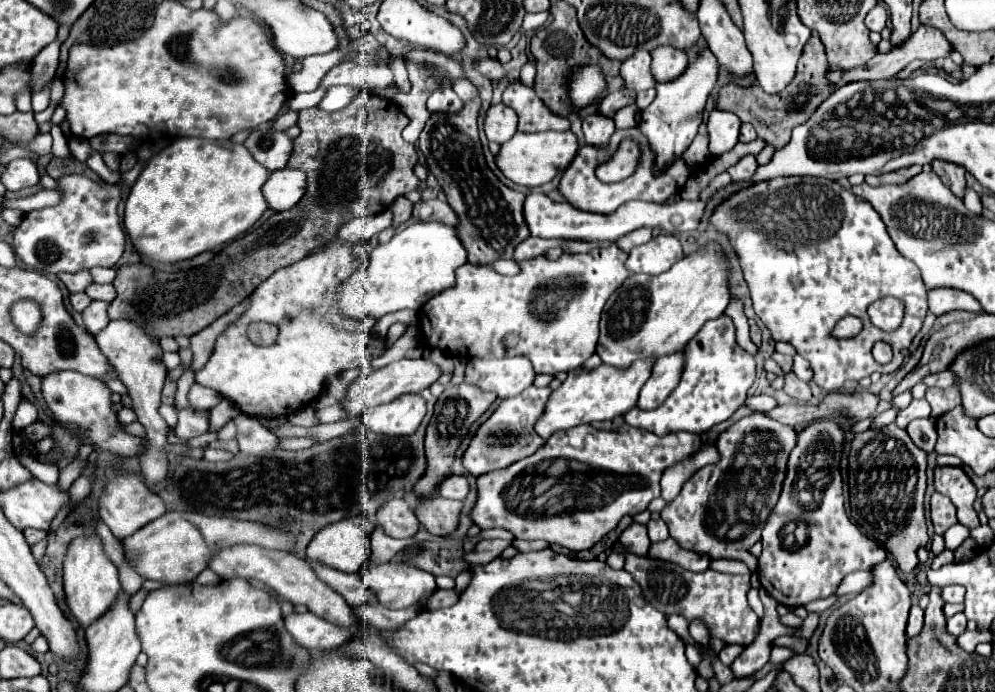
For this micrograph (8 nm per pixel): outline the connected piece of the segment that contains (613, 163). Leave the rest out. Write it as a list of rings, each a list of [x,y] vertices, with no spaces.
[[[622,141],[616,155],[608,163],[598,167],[598,179],[606,183],[626,179],[630,173],[634,173],[636,159],[638,159],[636,145],[632,141]]]

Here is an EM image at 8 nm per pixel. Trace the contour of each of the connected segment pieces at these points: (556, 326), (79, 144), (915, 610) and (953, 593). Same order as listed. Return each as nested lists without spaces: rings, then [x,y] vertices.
[[[618,243],[608,247],[594,247],[590,253],[562,253],[560,259],[552,261],[546,255],[538,255],[528,261],[518,261],[520,271],[512,277],[500,275],[488,267],[462,265],[456,271],[454,287],[434,295],[422,307],[422,319],[430,321],[430,333],[422,335],[424,341],[440,349],[448,357],[516,357],[524,355],[532,361],[536,373],[556,375],[560,371],[578,369],[590,355],[596,353],[598,321],[608,297],[628,279],[630,271],[624,267],[626,253]]]
[[[72,137],[68,141],[68,147],[70,147],[70,153],[80,162],[85,162],[93,151],[90,147],[89,140],[81,137]]]
[[[914,605],[914,607],[910,609],[910,619],[908,619],[906,635],[908,635],[908,637],[918,635],[920,629],[922,629],[922,625],[924,625],[924,611],[920,609],[920,605]]]
[[[948,585],[948,587],[944,587],[940,595],[942,595],[942,599],[944,599],[946,603],[962,603],[962,599],[964,599],[964,591],[962,591],[962,587],[958,587],[958,585]]]

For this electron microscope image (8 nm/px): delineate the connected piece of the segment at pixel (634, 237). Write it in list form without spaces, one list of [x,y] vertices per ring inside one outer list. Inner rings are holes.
[[[642,227],[642,229],[636,229],[636,231],[626,233],[624,237],[620,237],[620,239],[618,239],[618,243],[620,243],[620,247],[624,247],[624,251],[630,251],[632,247],[636,247],[636,245],[642,245],[642,243],[650,241],[650,235],[652,235],[652,229]]]

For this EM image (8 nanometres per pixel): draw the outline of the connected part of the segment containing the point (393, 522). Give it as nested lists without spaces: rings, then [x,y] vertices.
[[[392,497],[376,511],[376,521],[386,535],[394,539],[414,537],[418,531],[418,519],[414,515],[414,497]]]

